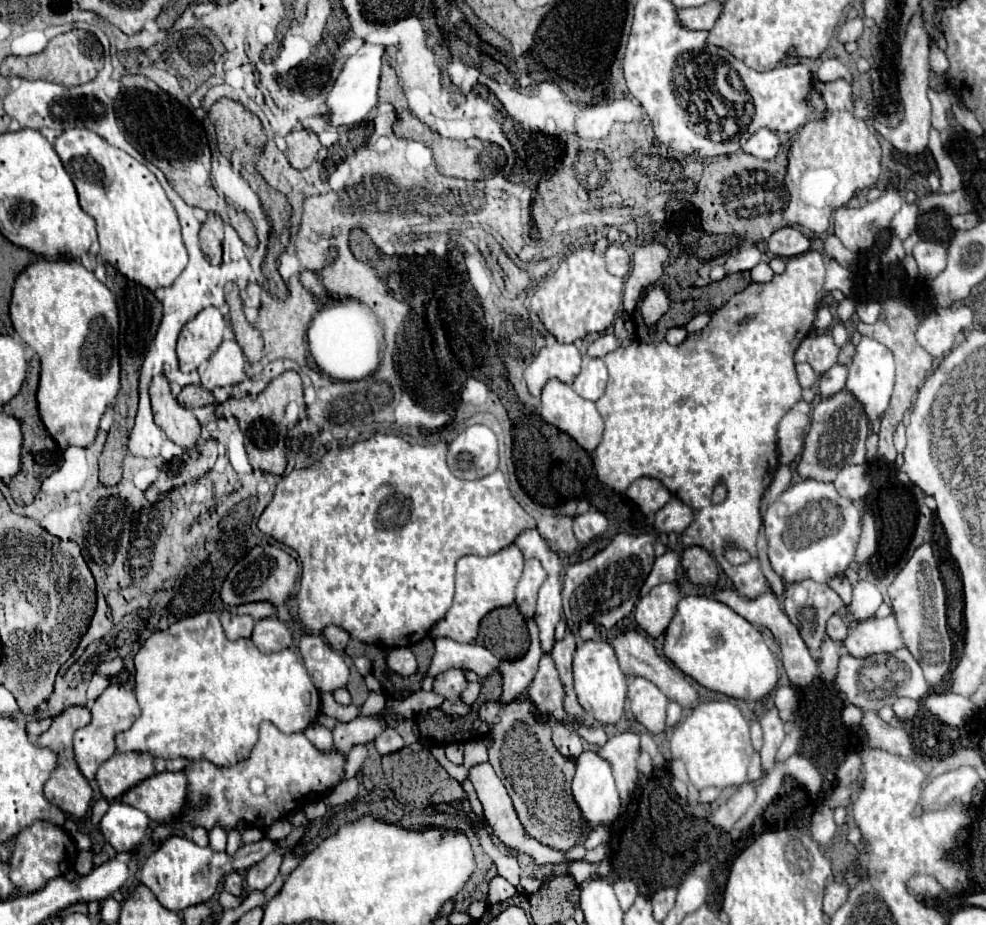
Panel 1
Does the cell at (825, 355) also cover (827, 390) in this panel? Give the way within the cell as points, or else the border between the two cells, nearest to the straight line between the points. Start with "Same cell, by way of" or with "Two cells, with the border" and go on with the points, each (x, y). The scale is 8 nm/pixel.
Two cells, with the border (820, 377), (824, 375), (824, 373), (827, 373), (832, 367), (834, 367), (834, 365), (837, 364)

